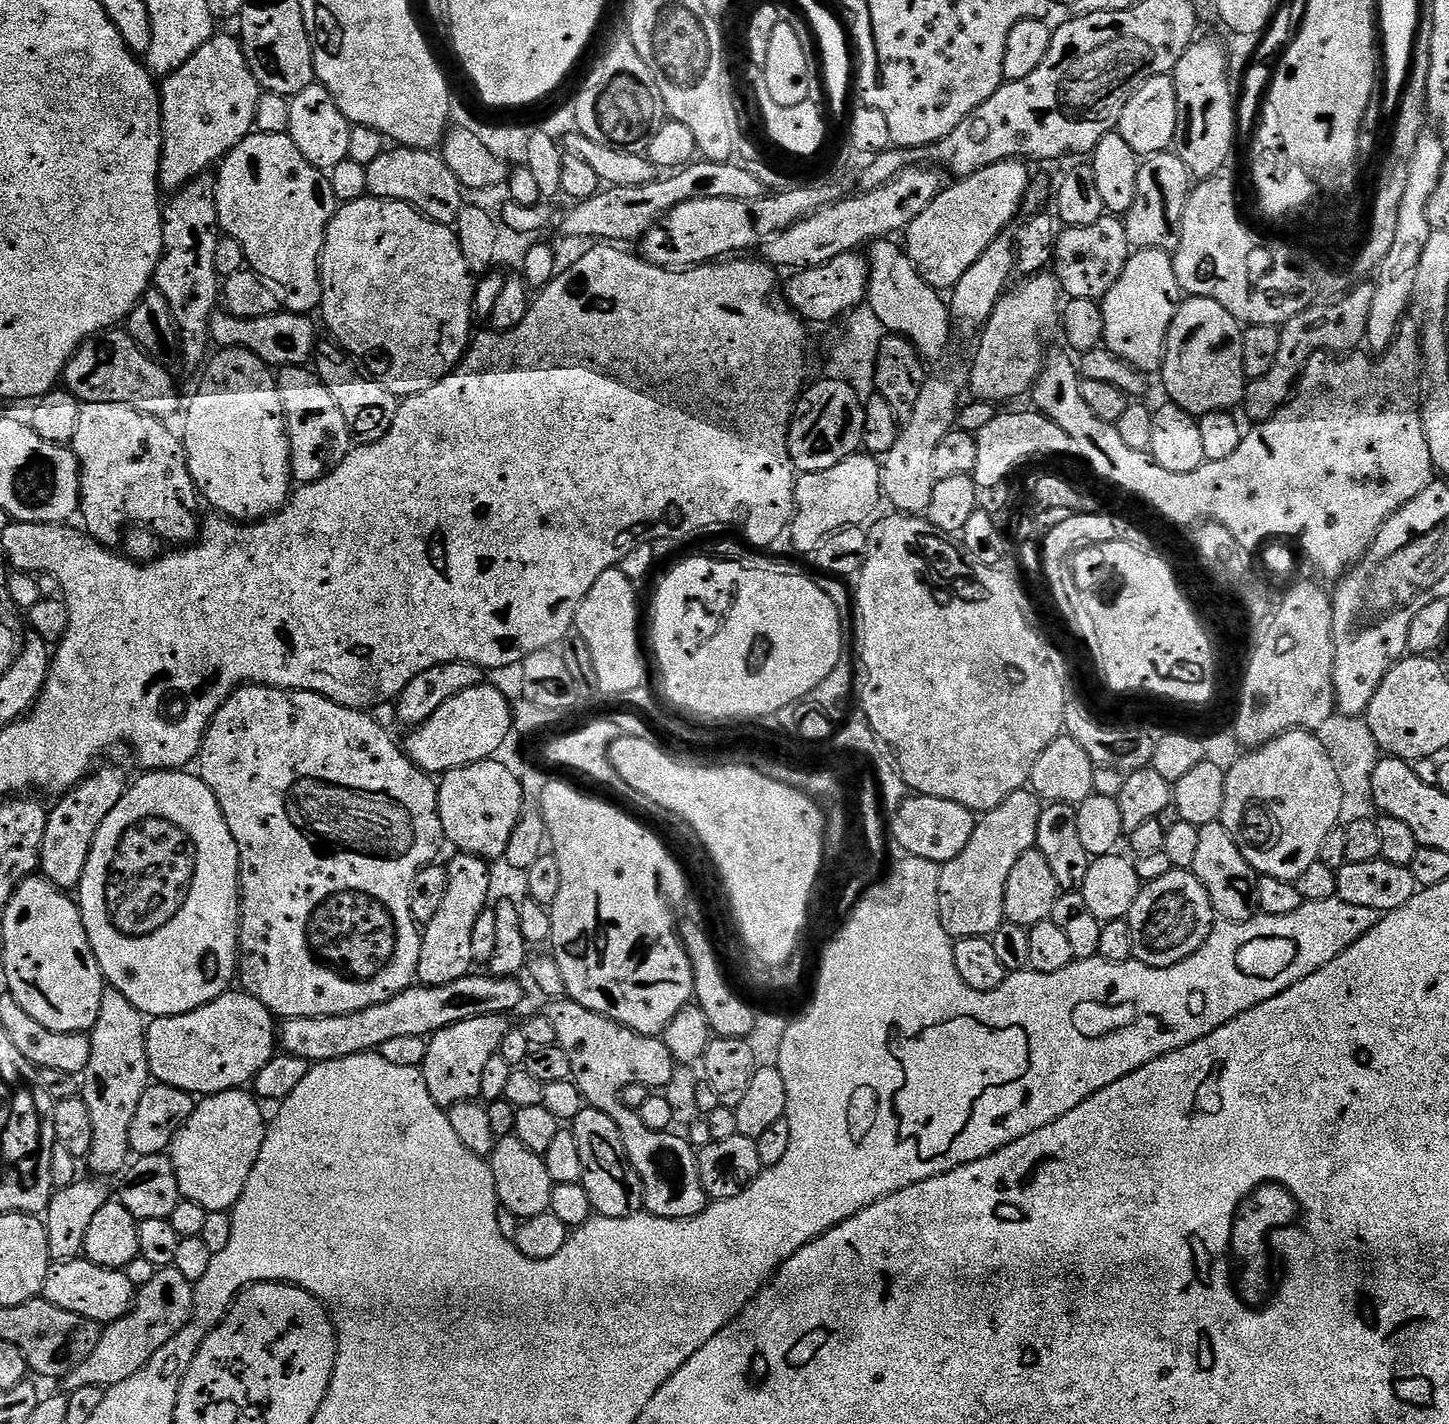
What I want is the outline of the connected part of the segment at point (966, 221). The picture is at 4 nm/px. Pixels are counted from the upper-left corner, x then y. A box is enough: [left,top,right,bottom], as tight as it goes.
[906,160,1029,290]

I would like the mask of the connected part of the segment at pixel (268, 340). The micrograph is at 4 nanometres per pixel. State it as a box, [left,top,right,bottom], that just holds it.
[209,310,318,369]

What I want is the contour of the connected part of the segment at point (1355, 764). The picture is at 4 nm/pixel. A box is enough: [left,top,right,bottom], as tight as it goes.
[1314,714,1379,824]

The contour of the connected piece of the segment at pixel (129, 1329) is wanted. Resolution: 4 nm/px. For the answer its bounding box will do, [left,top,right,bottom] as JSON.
[63,1266,194,1393]

